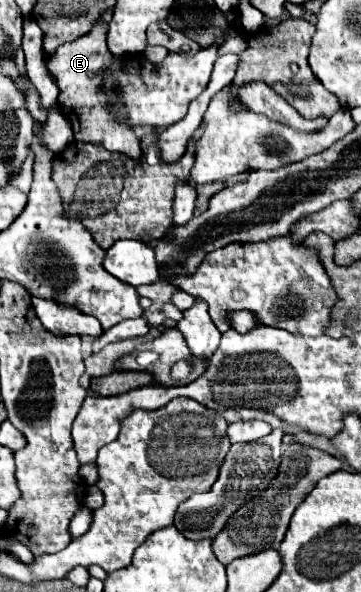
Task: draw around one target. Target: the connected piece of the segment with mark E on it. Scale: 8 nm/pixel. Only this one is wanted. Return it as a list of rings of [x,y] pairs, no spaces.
[[[101,22],[93,24],[93,28],[85,36],[57,48],[57,52],[47,62],[47,70],[55,78],[55,84],[59,88],[57,102],[61,106],[61,112],[69,120],[77,140],[99,144],[107,150],[123,152],[139,160],[141,158],[139,138],[131,128],[125,128],[125,124],[117,124],[117,120],[109,116],[109,108],[105,108],[105,96],[101,96],[101,80],[105,76],[105,68],[109,68],[109,64],[113,64],[115,60],[107,48],[105,36],[107,28]]]

